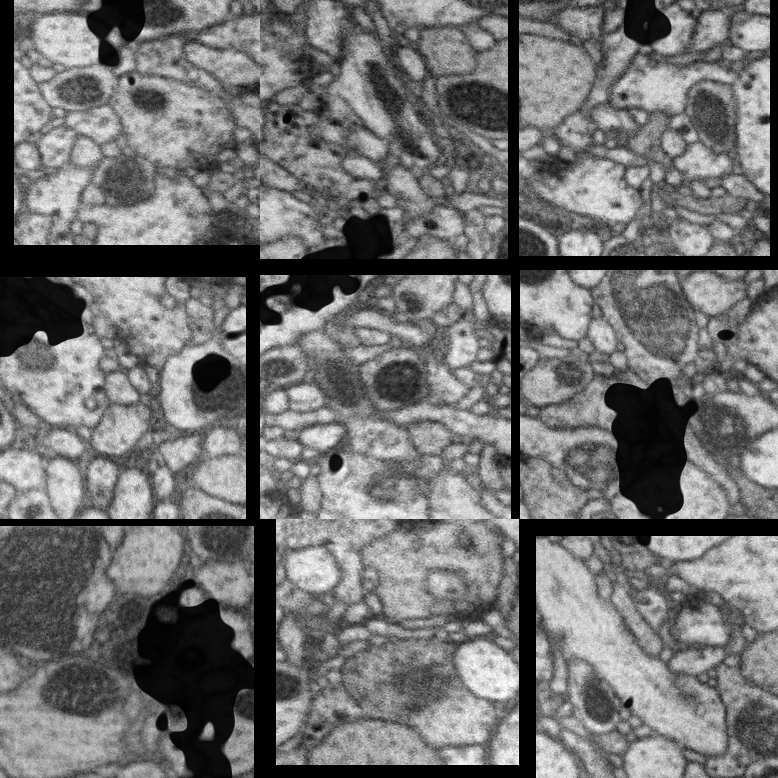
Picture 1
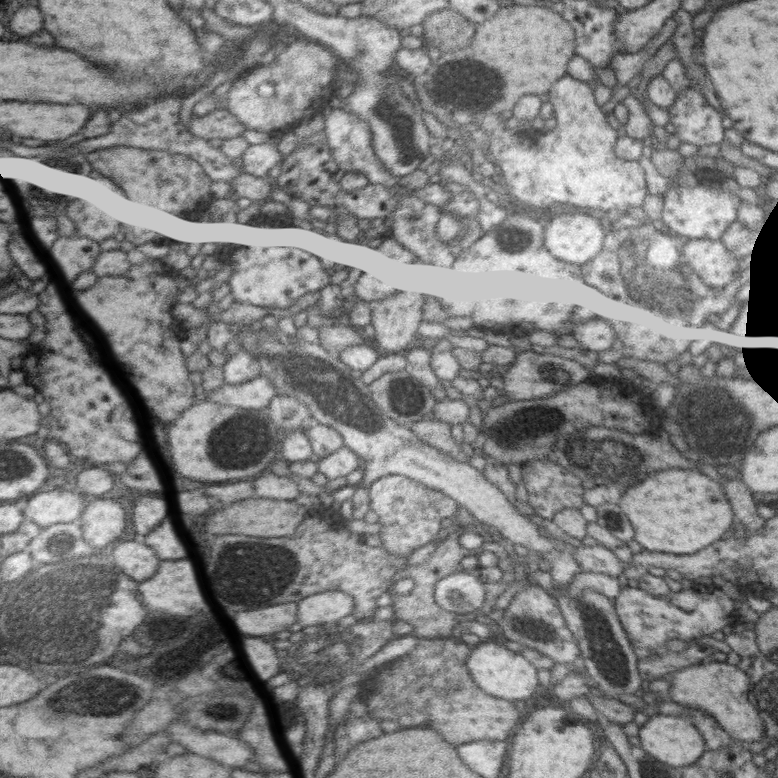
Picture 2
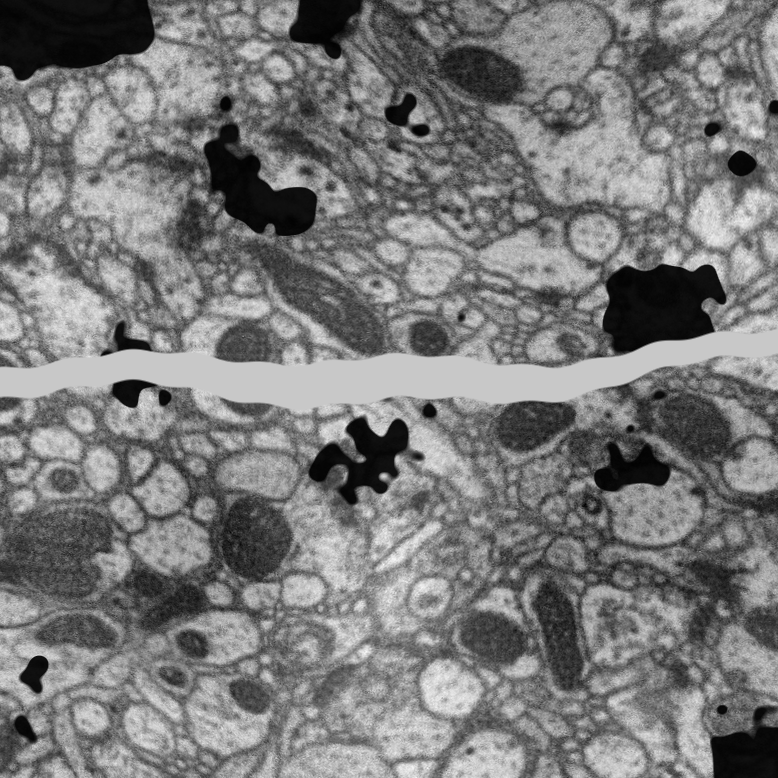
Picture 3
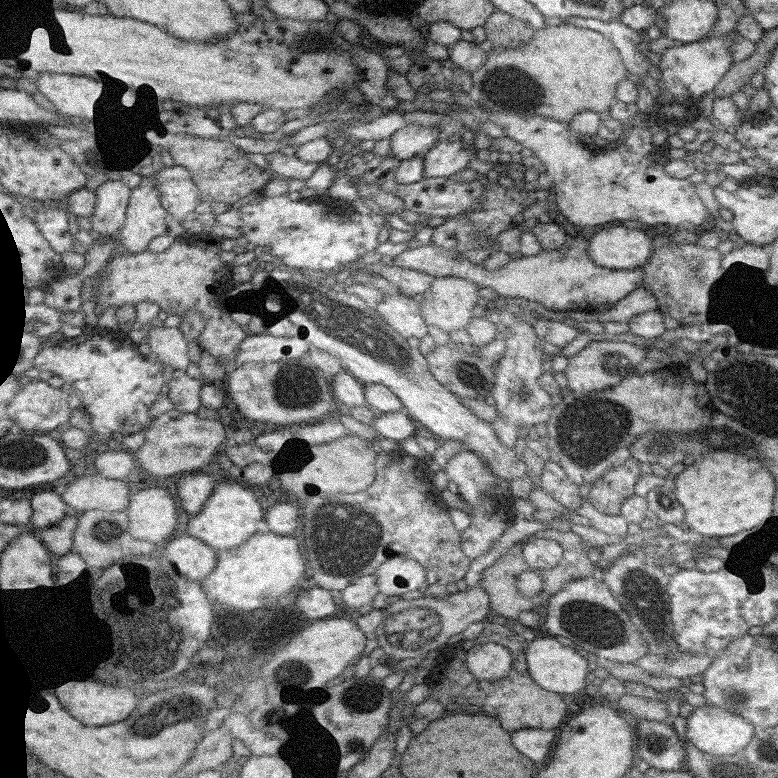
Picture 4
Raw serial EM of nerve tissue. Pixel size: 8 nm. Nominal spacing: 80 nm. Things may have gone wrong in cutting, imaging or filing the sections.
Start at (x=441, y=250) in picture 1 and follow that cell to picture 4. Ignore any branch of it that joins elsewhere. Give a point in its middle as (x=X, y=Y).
(x=446, y=307)

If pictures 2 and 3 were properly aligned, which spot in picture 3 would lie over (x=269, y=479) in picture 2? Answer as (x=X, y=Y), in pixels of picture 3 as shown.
(x=274, y=431)

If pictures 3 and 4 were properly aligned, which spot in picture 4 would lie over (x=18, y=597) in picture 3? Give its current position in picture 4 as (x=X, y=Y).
(x=112, y=690)

